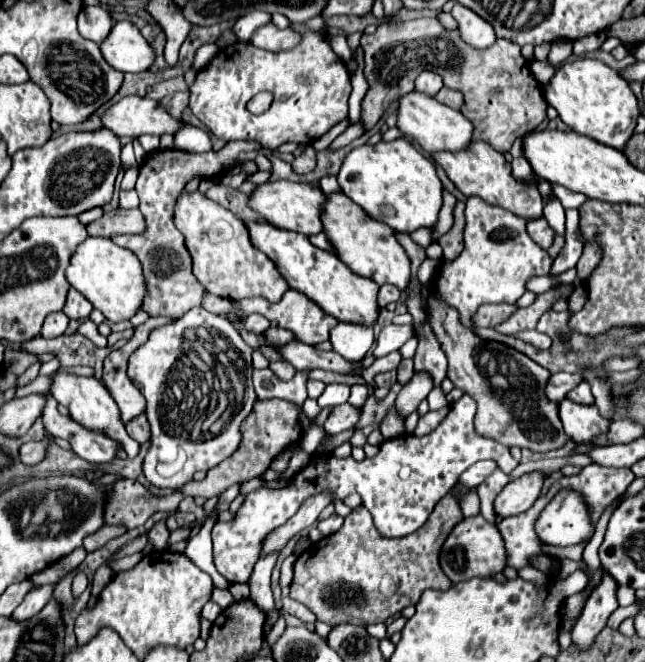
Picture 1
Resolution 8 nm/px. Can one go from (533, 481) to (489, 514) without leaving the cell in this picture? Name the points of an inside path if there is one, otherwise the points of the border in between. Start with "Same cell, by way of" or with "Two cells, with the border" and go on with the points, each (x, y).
Two cells, with the border (498, 516), (494, 510), (494, 502), (497, 495), (505, 488), (505, 485), (510, 483), (510, 480)

